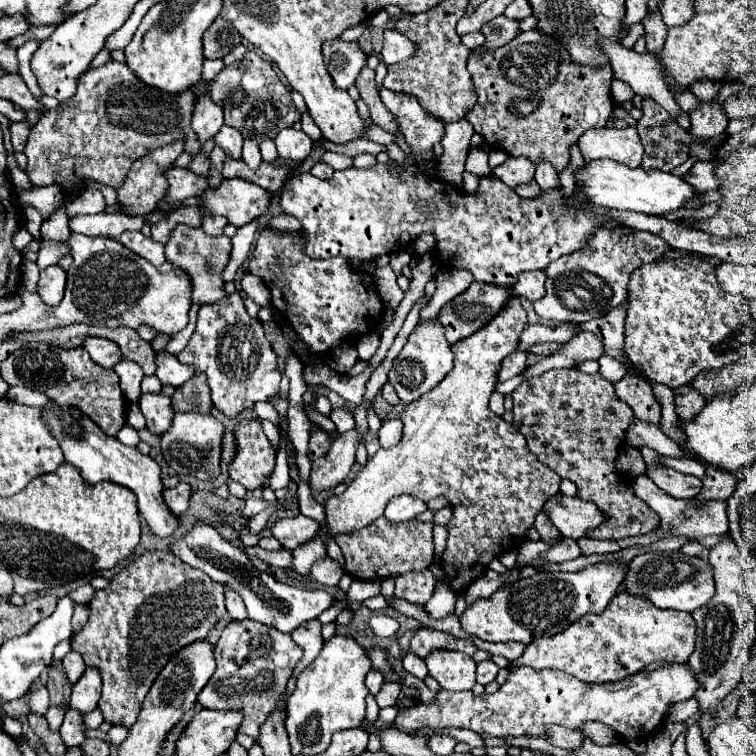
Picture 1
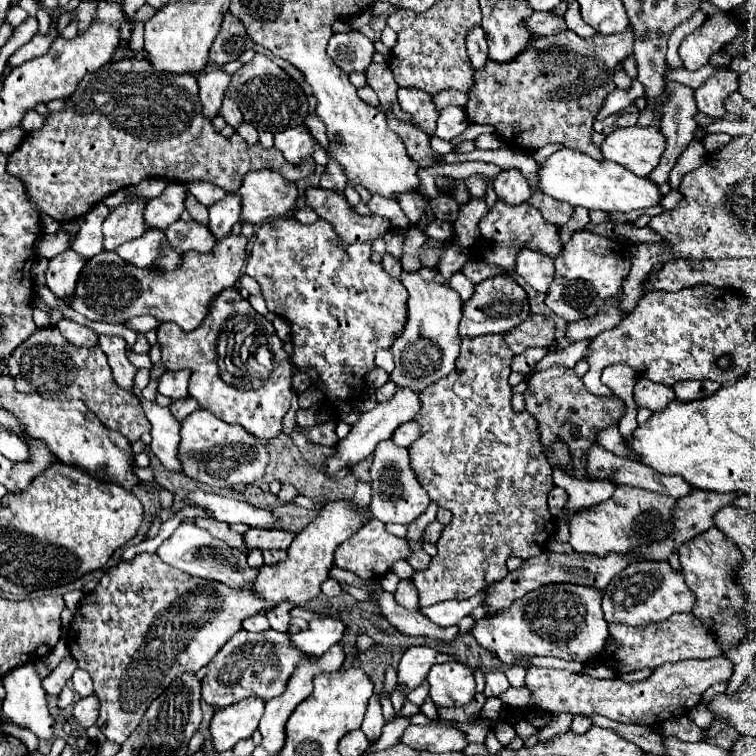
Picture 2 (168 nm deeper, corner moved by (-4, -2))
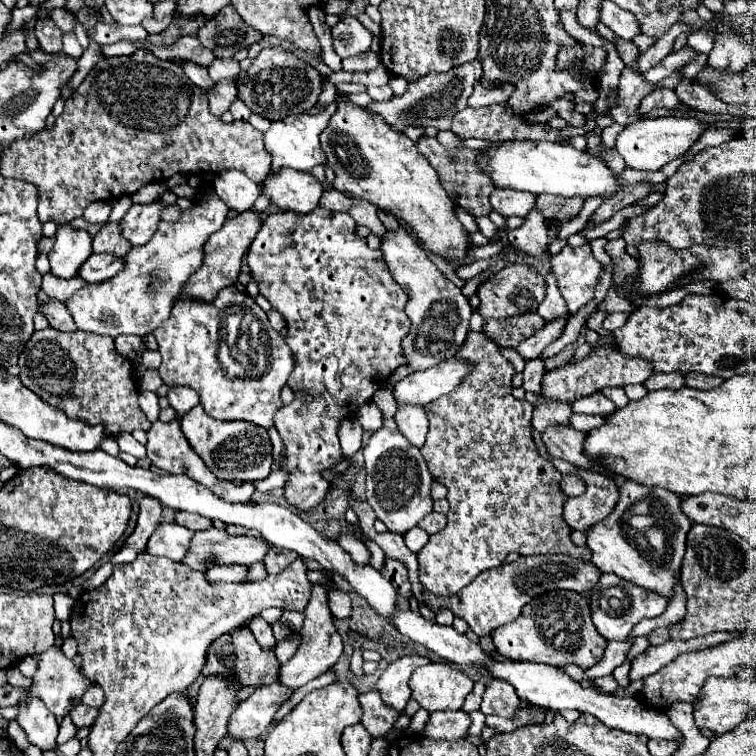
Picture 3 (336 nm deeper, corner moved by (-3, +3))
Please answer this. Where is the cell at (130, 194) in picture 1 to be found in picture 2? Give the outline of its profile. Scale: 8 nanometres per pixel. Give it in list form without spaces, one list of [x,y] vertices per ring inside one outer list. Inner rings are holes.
[[[126,201],[120,207],[112,209],[106,221],[102,223],[104,233],[104,251],[114,251],[126,241],[138,239],[146,227],[144,227],[144,207],[146,201]]]

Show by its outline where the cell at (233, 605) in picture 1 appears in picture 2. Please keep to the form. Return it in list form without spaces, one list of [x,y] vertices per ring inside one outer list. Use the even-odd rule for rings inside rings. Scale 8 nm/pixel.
[[[254,615],[254,617],[250,617],[250,619],[246,619],[244,621],[244,629],[246,631],[266,631],[266,629],[270,629],[270,625],[268,625],[268,619],[266,619],[266,615]]]

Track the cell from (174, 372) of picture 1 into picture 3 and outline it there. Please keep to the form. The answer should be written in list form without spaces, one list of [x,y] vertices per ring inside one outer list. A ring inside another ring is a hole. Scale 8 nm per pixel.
[[[175,386],[175,388],[169,388],[169,394],[167,394],[167,400],[171,404],[171,408],[177,410],[177,416],[183,416],[187,414],[193,406],[199,404],[199,394],[195,394],[195,390],[191,388],[183,388],[183,386]]]

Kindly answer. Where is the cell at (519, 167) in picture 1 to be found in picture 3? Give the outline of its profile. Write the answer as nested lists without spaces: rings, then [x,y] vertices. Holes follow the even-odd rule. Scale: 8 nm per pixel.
[[[493,190],[491,206],[501,216],[521,216],[525,218],[529,210],[535,206],[535,194],[517,192],[517,190]]]

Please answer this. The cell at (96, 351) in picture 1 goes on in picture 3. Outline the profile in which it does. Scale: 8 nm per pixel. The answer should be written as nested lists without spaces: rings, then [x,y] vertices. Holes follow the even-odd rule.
[[[51,300],[49,304],[45,304],[41,308],[41,312],[47,316],[49,324],[55,330],[59,330],[59,332],[75,332],[75,320],[71,318],[71,314],[67,314],[67,306],[63,306],[63,302]]]

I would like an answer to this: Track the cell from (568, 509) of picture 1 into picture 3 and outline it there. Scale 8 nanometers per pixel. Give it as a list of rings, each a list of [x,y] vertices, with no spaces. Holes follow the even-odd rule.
[[[625,480],[625,484],[619,488],[619,502],[615,504],[615,510],[603,518],[603,522],[597,522],[591,526],[591,530],[587,530],[587,548],[591,550],[591,562],[601,572],[615,572],[617,576],[631,580],[645,590],[653,590],[671,598],[675,574],[679,572],[685,554],[685,538],[689,528],[691,520],[683,514],[681,498],[677,494],[671,494],[659,486],[639,486],[639,482]],[[661,500],[665,510],[663,524],[659,512]],[[639,514],[651,514],[657,522],[649,530],[639,532],[629,524],[629,520]]]

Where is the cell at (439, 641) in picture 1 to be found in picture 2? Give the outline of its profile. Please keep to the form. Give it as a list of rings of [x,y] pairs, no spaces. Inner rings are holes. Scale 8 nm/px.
[[[408,647],[400,659],[400,665],[398,665],[396,689],[390,695],[394,709],[396,711],[402,709],[406,695],[424,681],[424,675],[430,671],[432,665],[448,663],[448,661],[454,661],[454,657],[438,653],[430,647]]]

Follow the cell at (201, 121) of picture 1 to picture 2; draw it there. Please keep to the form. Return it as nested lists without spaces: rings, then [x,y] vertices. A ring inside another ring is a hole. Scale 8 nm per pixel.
[[[212,71],[212,73],[200,73],[196,79],[198,79],[198,87],[200,87],[204,115],[212,119],[218,115],[224,91],[230,85],[232,75],[228,75],[226,71]]]

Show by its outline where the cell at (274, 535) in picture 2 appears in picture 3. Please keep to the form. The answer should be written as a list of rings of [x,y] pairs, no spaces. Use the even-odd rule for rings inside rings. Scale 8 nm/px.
[[[215,526],[205,532],[195,532],[189,554],[183,560],[193,570],[205,570],[203,562],[213,556],[217,564],[255,564],[265,558],[271,544],[255,536],[231,536]]]

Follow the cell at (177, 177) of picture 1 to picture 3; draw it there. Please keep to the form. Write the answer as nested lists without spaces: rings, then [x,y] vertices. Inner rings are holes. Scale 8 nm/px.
[[[167,190],[155,202],[133,204],[121,220],[123,236],[131,244],[147,244],[153,238],[153,232],[157,230],[157,226],[161,222],[161,212],[165,210],[165,206],[173,204],[175,200],[177,200],[177,196]]]

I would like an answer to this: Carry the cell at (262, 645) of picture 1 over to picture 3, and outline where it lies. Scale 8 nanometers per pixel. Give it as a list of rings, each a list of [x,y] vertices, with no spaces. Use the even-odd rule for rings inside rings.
[[[237,628],[231,634],[225,634],[217,638],[209,652],[207,652],[207,664],[203,666],[201,672],[205,678],[207,676],[219,676],[237,682],[239,686],[269,686],[271,682],[279,680],[279,660],[275,656],[275,650],[263,650],[259,642],[255,642],[255,636],[251,634],[249,628]]]

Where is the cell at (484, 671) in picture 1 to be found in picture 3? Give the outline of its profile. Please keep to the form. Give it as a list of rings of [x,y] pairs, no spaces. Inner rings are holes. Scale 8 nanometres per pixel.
[[[495,678],[489,680],[481,702],[483,714],[497,714],[503,718],[511,718],[515,714],[517,704],[519,696],[515,694],[515,690],[511,690],[511,686],[507,686],[507,682],[499,682]]]

